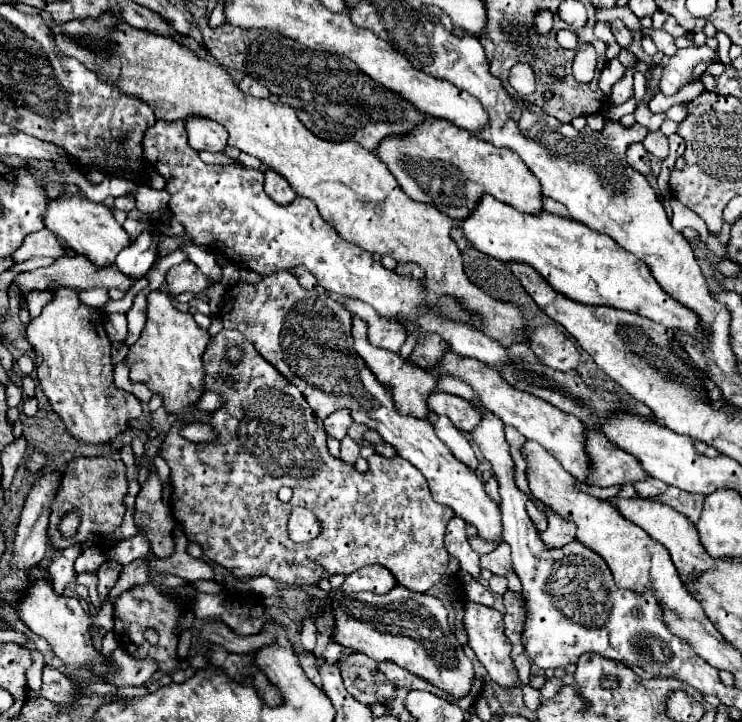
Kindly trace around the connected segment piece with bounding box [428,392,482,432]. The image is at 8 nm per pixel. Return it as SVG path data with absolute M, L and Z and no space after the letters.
M434 392L432 398L428 398L428 408L436 414L448 416L462 432L472 432L482 420L482 414L468 400L446 392Z

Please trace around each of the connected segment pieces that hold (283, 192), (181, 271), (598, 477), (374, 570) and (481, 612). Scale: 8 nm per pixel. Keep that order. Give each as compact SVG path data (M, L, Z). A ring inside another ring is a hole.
M266 170L266 182L264 182L264 190L266 190L266 194L272 198L272 200L276 200L278 204L288 204L288 202L292 202L294 198L296 198L296 192L292 190L292 186L288 184L288 180L282 176L282 174L278 174L276 170Z
M186 260L168 270L166 282L170 286L170 294L178 296L182 292L202 292L206 286L210 286L212 278L200 272L200 268L194 262Z
M588 430L584 442L586 454L590 458L588 484L594 486L618 486L626 482L644 480L644 470L634 456L620 452L600 430Z
M366 566L360 568L352 574L346 576L342 590L348 594L356 594L356 592L374 592L374 594L386 594L394 588L396 580L392 576L392 572L384 566Z
M464 600L464 618L462 618L464 630L468 634L468 646L474 650L476 658L484 664L488 670L488 676L502 688L518 686L518 674L510 658L510 642L504 636L504 624L502 624L502 612L496 608L488 608L470 600Z

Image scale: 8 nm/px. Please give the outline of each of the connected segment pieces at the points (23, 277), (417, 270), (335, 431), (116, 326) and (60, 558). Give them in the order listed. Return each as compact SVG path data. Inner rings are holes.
M78 254L74 258L64 256L64 258L56 258L56 262L52 266L46 268L38 268L32 272L22 272L16 276L16 284L20 288L20 292L28 292L28 290L48 290L54 286L66 286L66 288L76 288L76 290L88 290L88 288L118 288L122 292L128 292L134 286L134 278L120 272L116 268L116 264L110 266L96 266L94 262L90 262L86 256Z
M398 264L396 266L396 272L400 272L402 276L416 276L416 278L424 278L424 268L418 266L418 264Z
M348 408L336 410L336 412L332 412L328 418L324 418L324 428L326 428L328 436L338 438L338 440L342 440L342 438L346 436L350 424L352 424L352 416L350 416Z
M125 313L109 314L105 320L104 327L111 342L122 343L124 342L124 338L128 336Z
M70 546L66 550L58 550L54 552L52 564L48 568L50 578L54 582L54 590L58 594L64 592L64 588L76 580L76 570L74 570L74 562L76 558L82 554L82 546Z

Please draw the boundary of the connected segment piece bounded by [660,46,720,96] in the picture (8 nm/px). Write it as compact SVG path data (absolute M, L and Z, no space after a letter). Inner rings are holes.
M688 46L684 50L678 50L668 66L662 72L662 80L660 80L660 92L664 96L672 96L676 94L682 86L686 86L692 78L694 78L694 68L700 62L720 62L718 52L708 48L708 46Z

